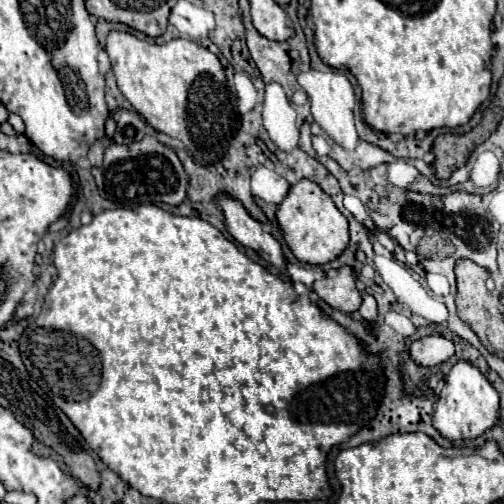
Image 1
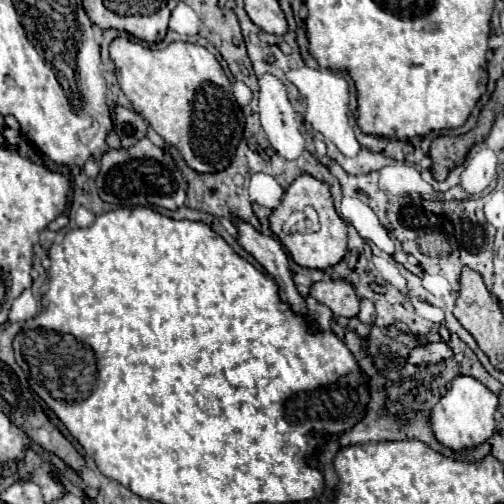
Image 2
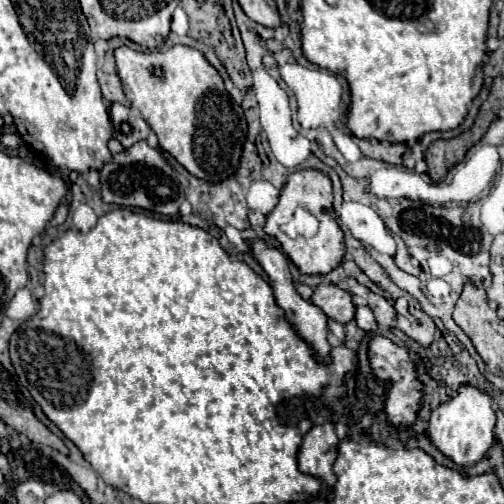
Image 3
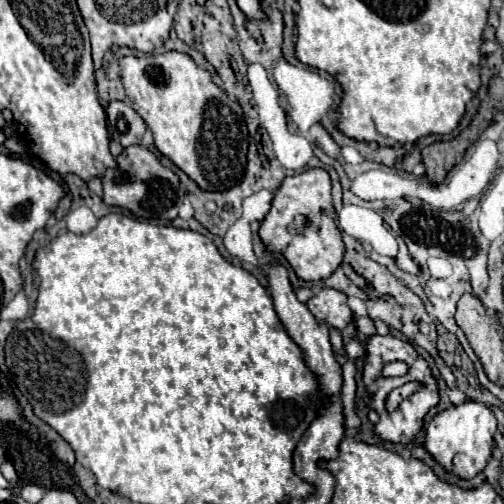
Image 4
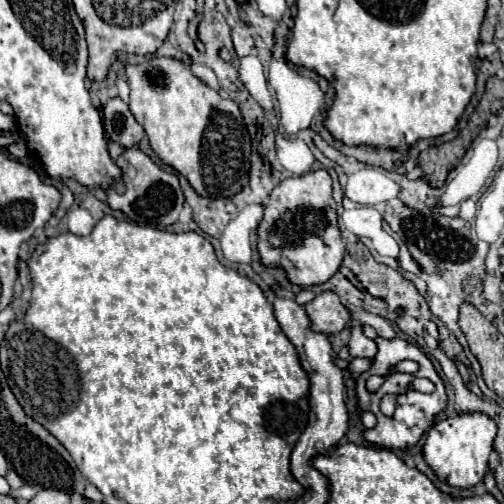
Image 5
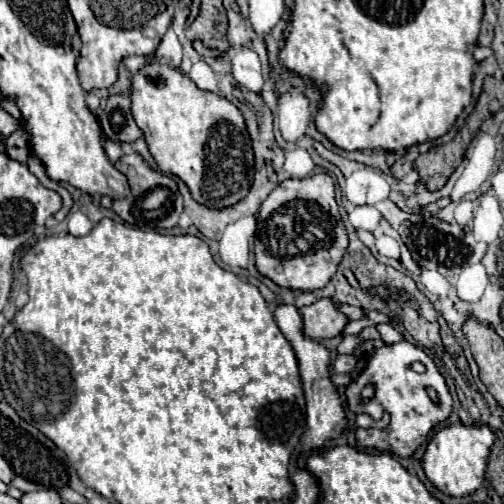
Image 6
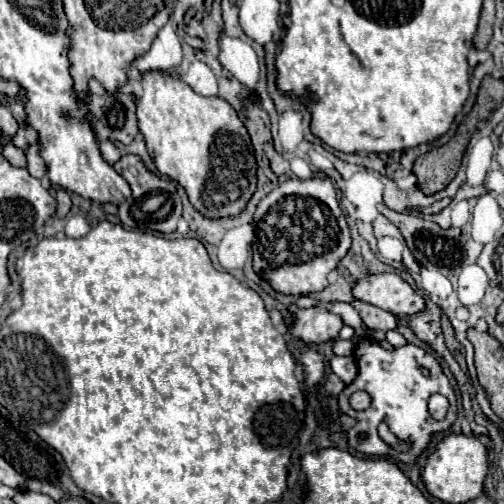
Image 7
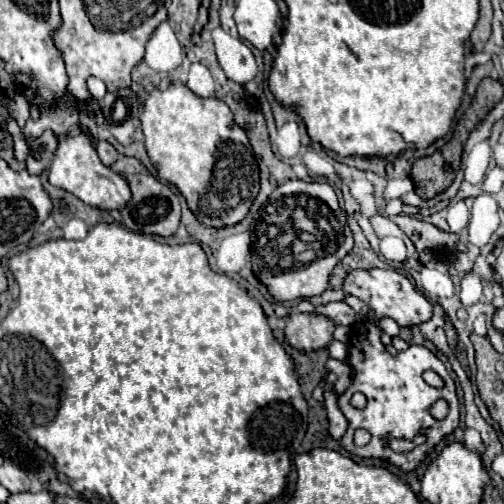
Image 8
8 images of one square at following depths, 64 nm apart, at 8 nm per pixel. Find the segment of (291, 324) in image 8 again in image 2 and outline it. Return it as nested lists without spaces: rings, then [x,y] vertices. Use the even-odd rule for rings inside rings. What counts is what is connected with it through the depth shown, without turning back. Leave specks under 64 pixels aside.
[[[322,280],[312,284],[310,296],[320,304],[326,304],[334,316],[354,318],[358,314],[360,300],[354,294],[354,288],[344,280]]]

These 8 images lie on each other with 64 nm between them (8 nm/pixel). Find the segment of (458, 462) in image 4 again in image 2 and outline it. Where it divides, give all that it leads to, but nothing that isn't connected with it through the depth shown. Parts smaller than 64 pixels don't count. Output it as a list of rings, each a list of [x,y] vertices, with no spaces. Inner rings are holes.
[[[456,376],[446,390],[444,398],[432,408],[430,412],[430,426],[440,444],[450,448],[452,452],[462,452],[476,448],[478,444],[488,442],[494,436],[494,412],[496,412],[498,398],[488,388],[484,388],[472,376]]]

